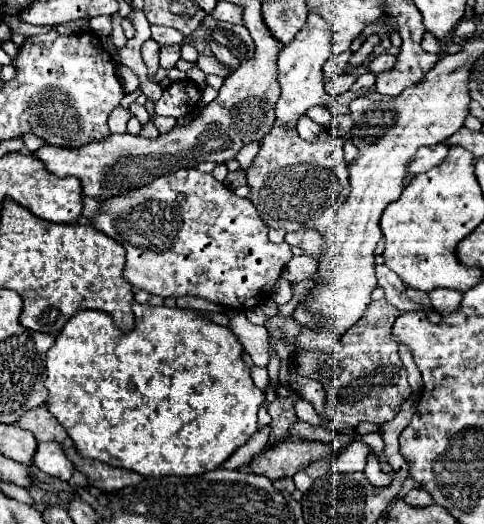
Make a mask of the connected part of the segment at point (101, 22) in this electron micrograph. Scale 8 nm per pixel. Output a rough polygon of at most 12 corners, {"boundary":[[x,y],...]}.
{"boundary":[[95,17],[91,23],[93,33],[109,37],[113,29],[111,17]]}

